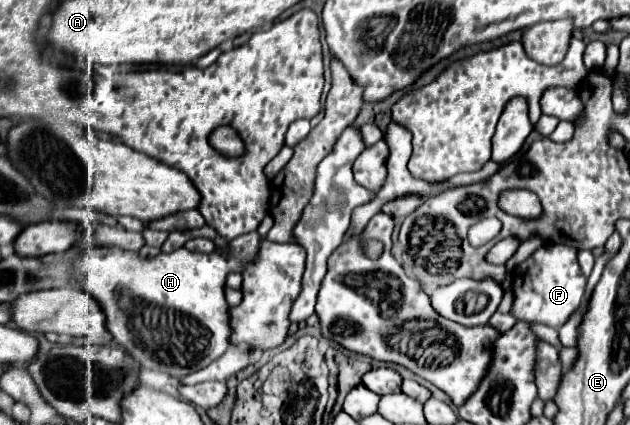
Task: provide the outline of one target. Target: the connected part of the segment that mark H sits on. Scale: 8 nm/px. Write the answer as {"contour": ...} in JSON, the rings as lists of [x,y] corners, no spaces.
{"contour":[[[250,232],[228,242],[228,256],[222,252],[202,254],[190,252],[188,248],[178,248],[170,254],[160,252],[156,258],[142,260],[138,252],[118,252],[118,248],[90,248],[86,256],[78,262],[80,288],[88,294],[94,294],[94,300],[102,304],[106,312],[108,332],[120,346],[126,346],[132,352],[132,358],[140,362],[142,368],[160,370],[172,378],[184,378],[196,370],[206,368],[210,362],[220,358],[230,346],[230,338],[234,334],[230,324],[230,306],[224,296],[226,278],[232,272],[244,272],[248,264],[252,264],[260,254],[260,236],[258,232]]]}

